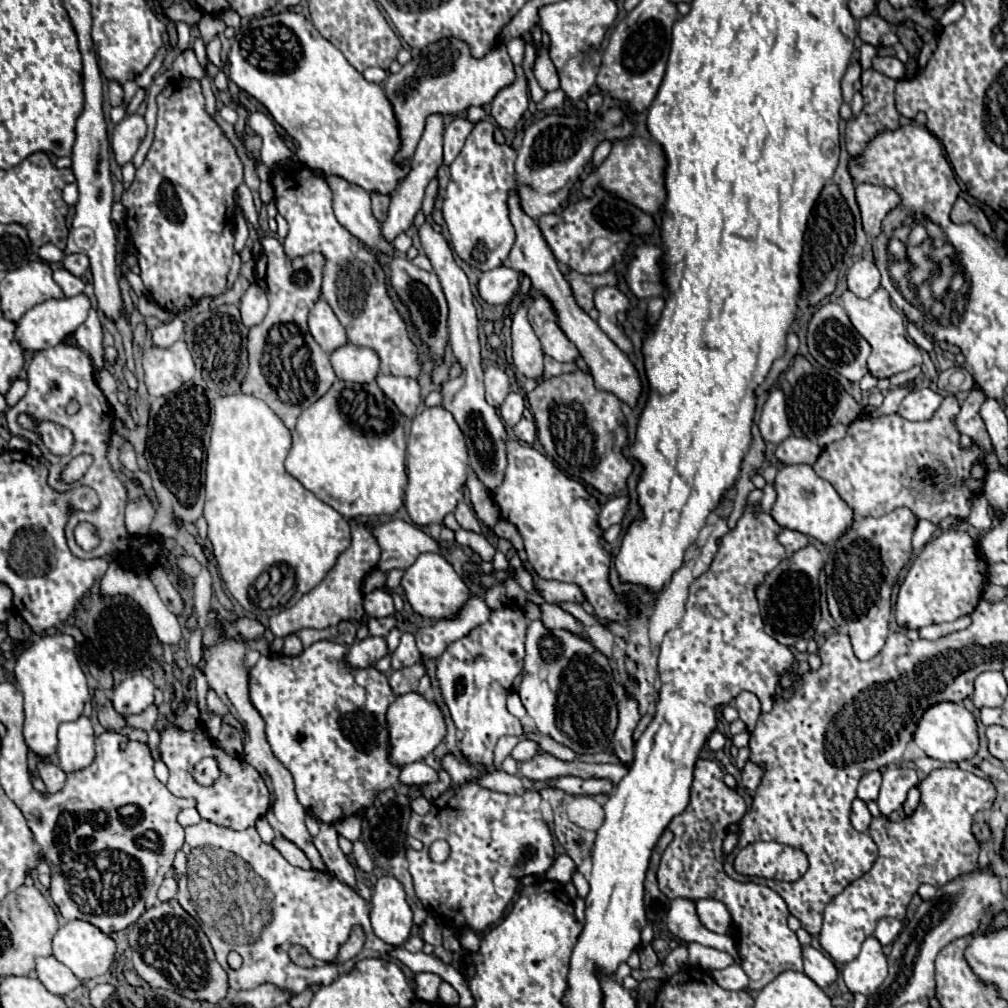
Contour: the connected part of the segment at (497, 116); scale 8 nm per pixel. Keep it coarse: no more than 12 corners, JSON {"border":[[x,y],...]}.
{"border":[[521,66],[517,80],[491,102],[499,128],[515,128],[527,110],[529,92]]}

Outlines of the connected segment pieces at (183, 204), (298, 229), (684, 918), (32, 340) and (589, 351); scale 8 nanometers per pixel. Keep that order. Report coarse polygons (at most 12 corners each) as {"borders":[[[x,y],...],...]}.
{"borders":[[[197,80],[123,190],[149,298],[225,292],[243,164]],[[305,164],[271,174],[289,258],[325,256],[321,294],[381,372],[419,378],[385,272]],[[677,898],[667,928],[681,942],[729,952],[739,962],[733,938],[709,932],[693,900]],[[87,294],[47,300],[17,324],[37,352],[73,334],[91,310]],[[509,192],[509,266],[551,300],[595,388],[635,408],[641,378],[573,300],[537,222]]]}

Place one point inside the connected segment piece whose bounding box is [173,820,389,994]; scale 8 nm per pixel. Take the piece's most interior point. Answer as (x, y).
(246, 896)

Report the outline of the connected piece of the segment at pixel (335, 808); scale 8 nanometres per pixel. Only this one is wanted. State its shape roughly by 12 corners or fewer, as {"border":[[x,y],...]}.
{"border":[[261,656],[251,702],[327,824],[399,784],[373,666]]}

